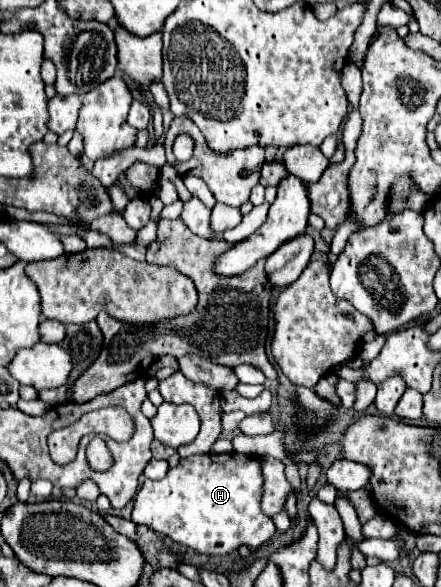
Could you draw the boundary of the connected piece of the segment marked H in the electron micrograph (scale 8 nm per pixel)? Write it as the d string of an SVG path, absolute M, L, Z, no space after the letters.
M208 453L180 459L160 481L146 479L134 497L132 521L172 537L202 555L228 555L242 543L260 547L276 533L274 521L260 509L260 459L238 453Z

